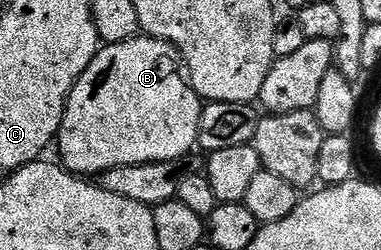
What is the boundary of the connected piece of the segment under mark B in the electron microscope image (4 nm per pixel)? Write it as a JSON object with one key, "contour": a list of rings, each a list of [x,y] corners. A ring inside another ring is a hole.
{"contour":[[[145,36],[103,45],[66,100],[64,120],[56,139],[61,165],[75,176],[101,176],[108,170],[125,166],[178,162],[198,146],[203,105],[202,99],[190,87],[176,47],[159,38]]]}

